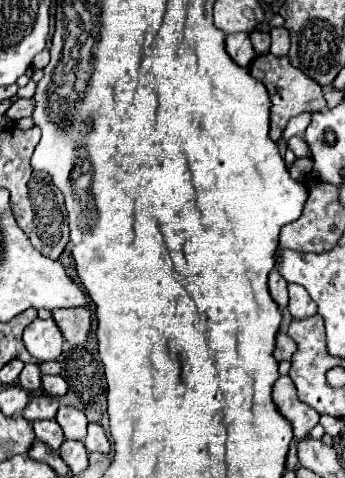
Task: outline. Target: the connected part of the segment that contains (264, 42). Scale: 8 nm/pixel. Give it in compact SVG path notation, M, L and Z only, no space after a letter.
M252 32L250 34L250 40L252 40L252 46L254 46L254 52L260 56L260 54L268 54L270 50L270 34L268 32Z

